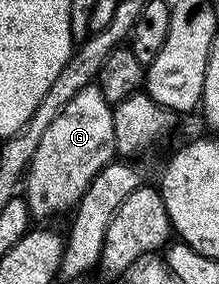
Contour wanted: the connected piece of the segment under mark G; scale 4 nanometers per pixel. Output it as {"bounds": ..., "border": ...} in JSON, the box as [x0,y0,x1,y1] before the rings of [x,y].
{"bounds":[23,85,116,223],"border":[[[85,85],[62,107],[61,114],[49,121],[43,139],[39,139],[23,182],[30,218],[37,220],[38,217],[41,220],[38,222],[49,223],[60,213],[76,210],[95,175],[111,164],[116,153],[113,106],[103,99],[100,85]]]}

